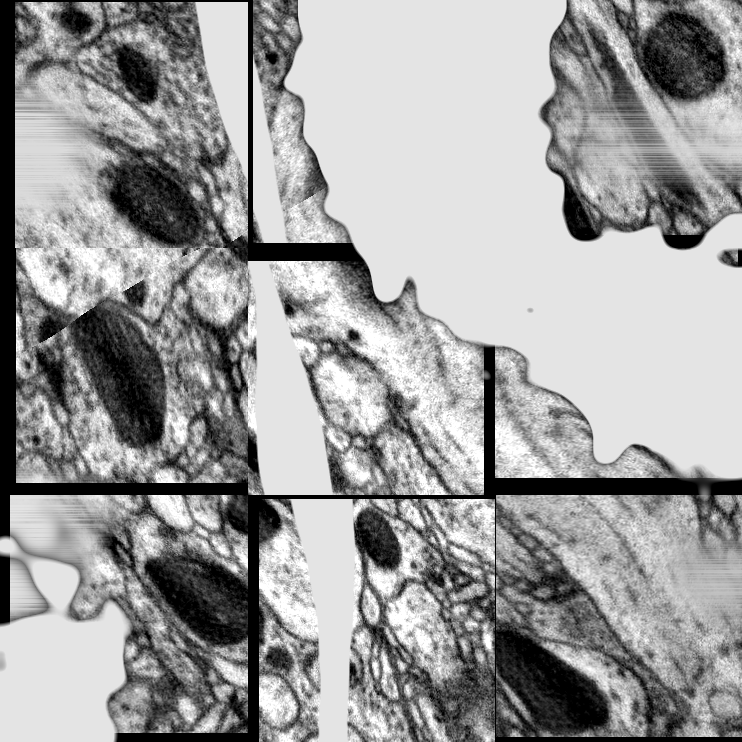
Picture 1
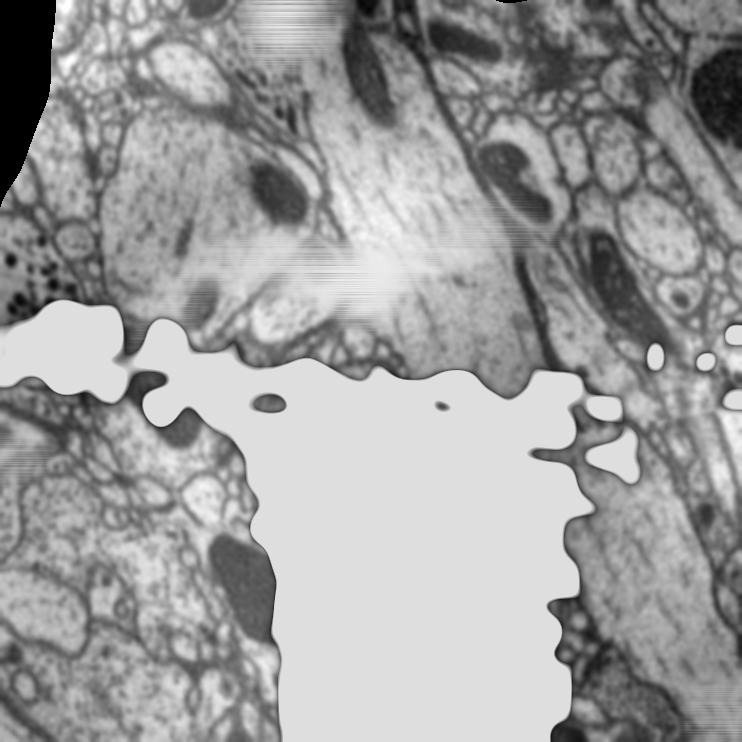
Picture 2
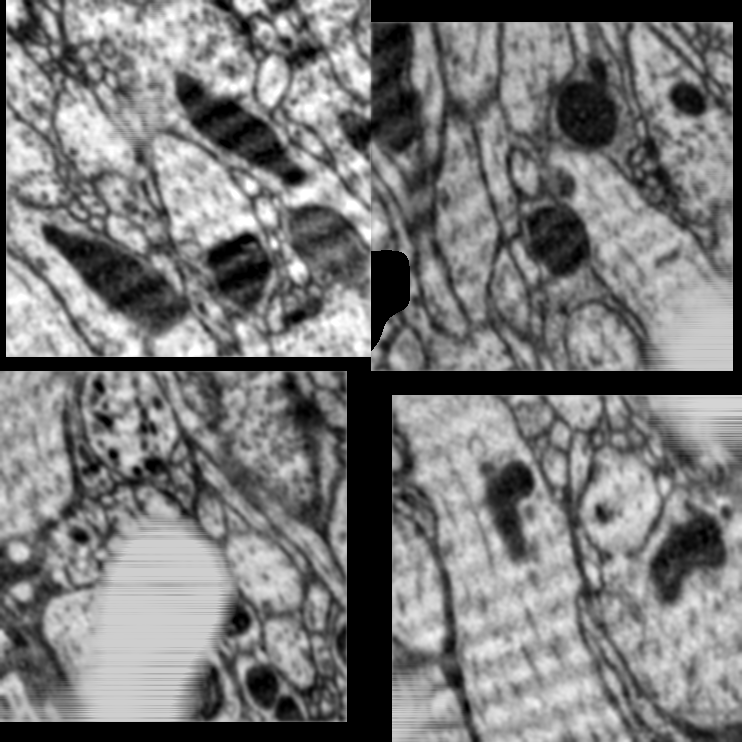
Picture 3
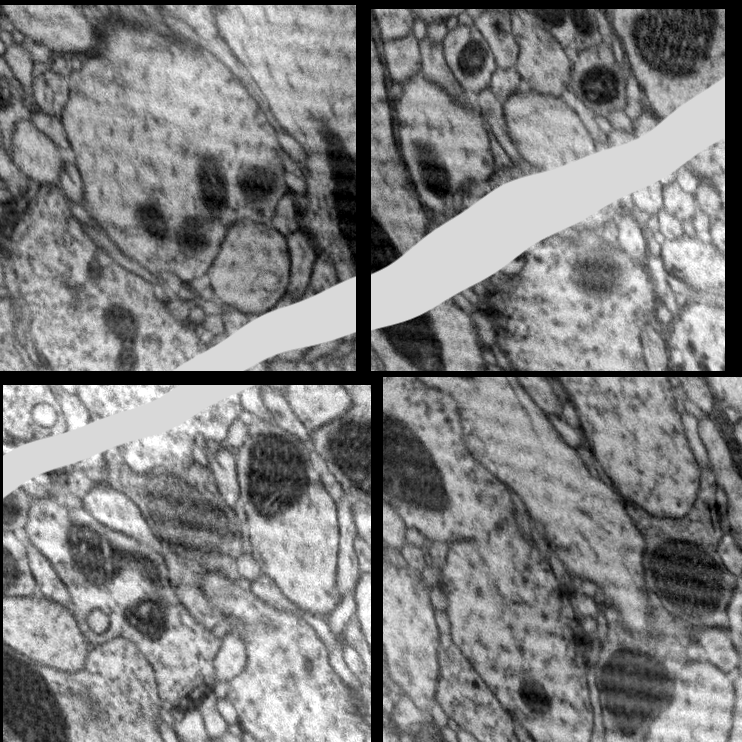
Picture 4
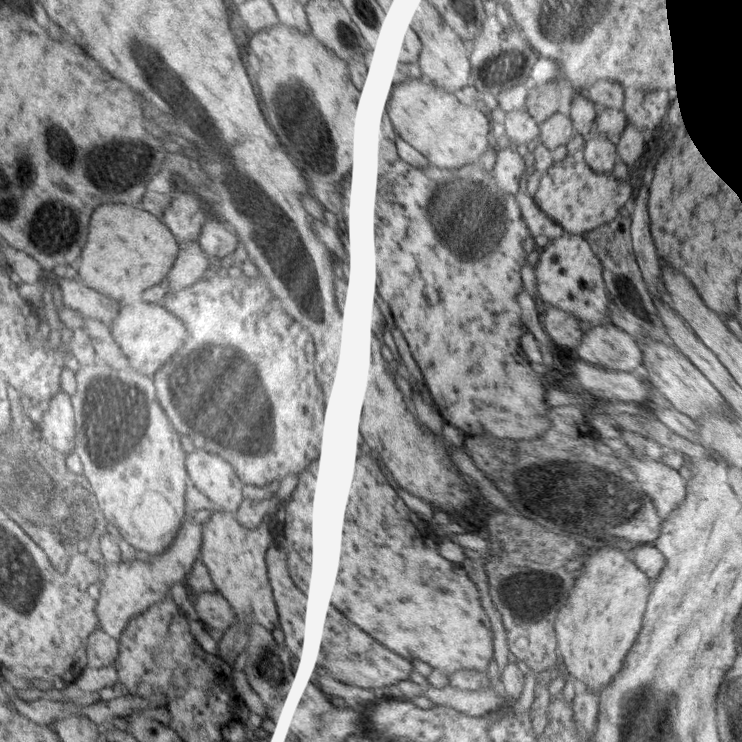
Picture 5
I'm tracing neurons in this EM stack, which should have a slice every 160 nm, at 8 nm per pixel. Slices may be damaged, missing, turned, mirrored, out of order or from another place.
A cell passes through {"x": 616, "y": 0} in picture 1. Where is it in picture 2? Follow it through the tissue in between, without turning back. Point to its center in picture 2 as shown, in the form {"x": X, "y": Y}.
{"x": 676, "y": 42}

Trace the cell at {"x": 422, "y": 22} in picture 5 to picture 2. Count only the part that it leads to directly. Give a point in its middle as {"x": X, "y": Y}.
{"x": 616, "y": 157}

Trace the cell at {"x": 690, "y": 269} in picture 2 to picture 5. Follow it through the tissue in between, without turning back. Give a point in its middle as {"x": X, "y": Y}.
{"x": 452, "y": 137}

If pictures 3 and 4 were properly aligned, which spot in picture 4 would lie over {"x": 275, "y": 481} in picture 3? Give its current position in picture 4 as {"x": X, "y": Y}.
{"x": 565, "y": 291}

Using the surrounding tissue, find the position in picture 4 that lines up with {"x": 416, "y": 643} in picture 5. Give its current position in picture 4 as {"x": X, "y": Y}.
{"x": 526, "y": 705}

